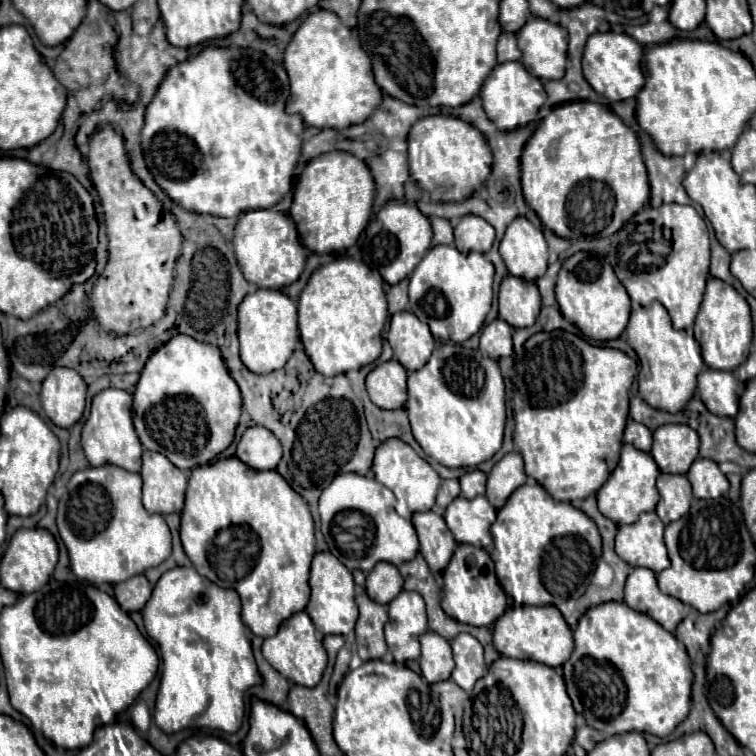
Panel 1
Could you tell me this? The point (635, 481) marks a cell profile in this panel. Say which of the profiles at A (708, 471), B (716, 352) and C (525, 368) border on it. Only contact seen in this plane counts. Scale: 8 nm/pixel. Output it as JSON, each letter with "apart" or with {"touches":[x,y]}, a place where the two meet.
{"A":"apart","B":"apart","C":{"touches":[612,470]}}

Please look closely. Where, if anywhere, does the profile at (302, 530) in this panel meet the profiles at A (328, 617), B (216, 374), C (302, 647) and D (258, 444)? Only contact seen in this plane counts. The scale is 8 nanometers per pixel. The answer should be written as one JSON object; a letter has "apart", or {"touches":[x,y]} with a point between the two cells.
{"A":{"touches":[308,582]},"B":{"touches":[203,465]},"C":{"touches":[282,622]},"D":{"touches":[253,467]}}

